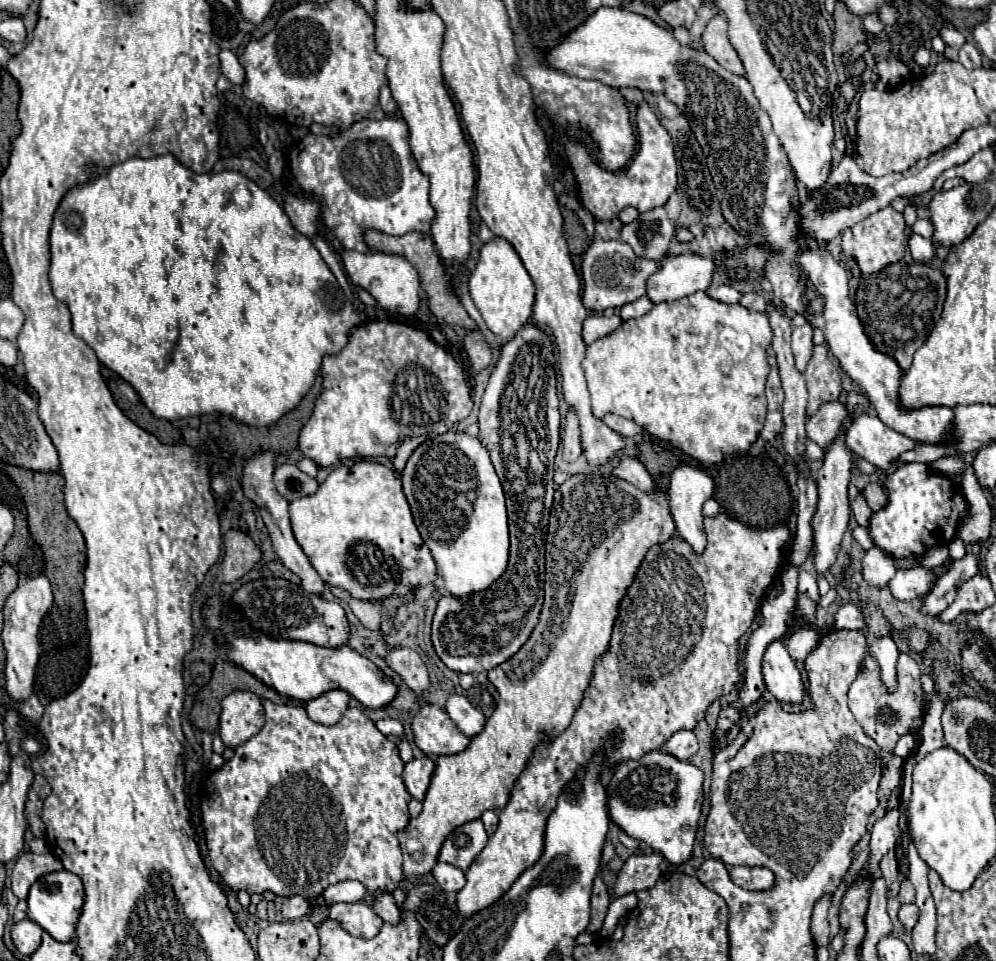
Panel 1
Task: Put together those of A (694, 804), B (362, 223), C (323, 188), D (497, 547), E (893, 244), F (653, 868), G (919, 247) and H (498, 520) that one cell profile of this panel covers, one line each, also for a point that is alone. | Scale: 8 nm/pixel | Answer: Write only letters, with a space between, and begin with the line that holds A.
A
B C
D H
E
F
G

